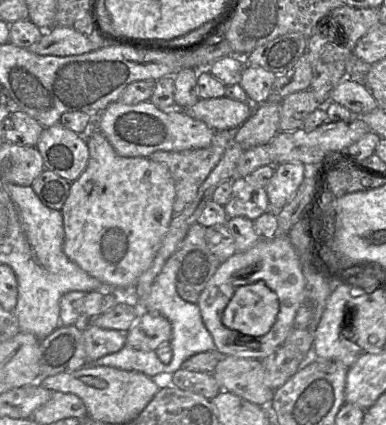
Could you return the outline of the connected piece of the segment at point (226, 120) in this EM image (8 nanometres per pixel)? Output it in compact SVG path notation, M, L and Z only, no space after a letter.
M227 97L199 99L184 110L193 119L200 120L213 131L235 131L253 113L254 106L248 101Z

